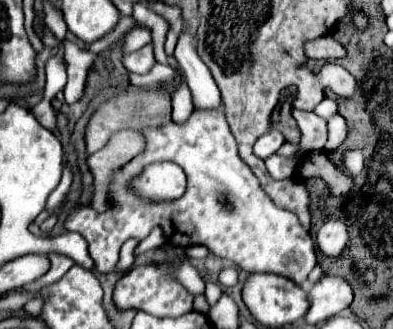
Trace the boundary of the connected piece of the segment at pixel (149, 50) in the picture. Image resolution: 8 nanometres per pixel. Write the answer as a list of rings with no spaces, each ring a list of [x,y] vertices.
[[[143,46],[141,50],[135,50],[135,52],[129,52],[129,54],[123,54],[121,58],[123,66],[127,72],[133,72],[133,74],[147,74],[153,64],[155,64],[155,56],[153,56],[153,46]]]

